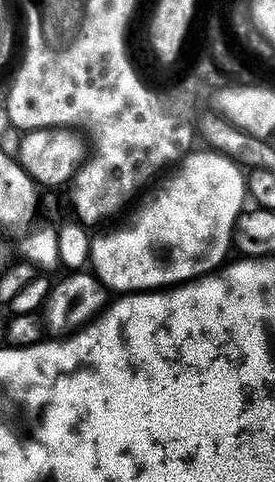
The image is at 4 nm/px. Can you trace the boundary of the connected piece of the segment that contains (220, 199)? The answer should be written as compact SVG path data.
M214 150L206 151L195 152L192 156L190 153L178 165L179 173L156 194L155 200L149 201L140 210L139 217L128 228L111 232L108 236L99 236L96 240L94 237L90 241L90 267L112 293L142 294L167 290L172 286L197 280L201 276L210 276L224 267L228 259L227 251L232 251L233 248L235 224L245 211L243 203L249 200L249 180L244 169L228 155Z

